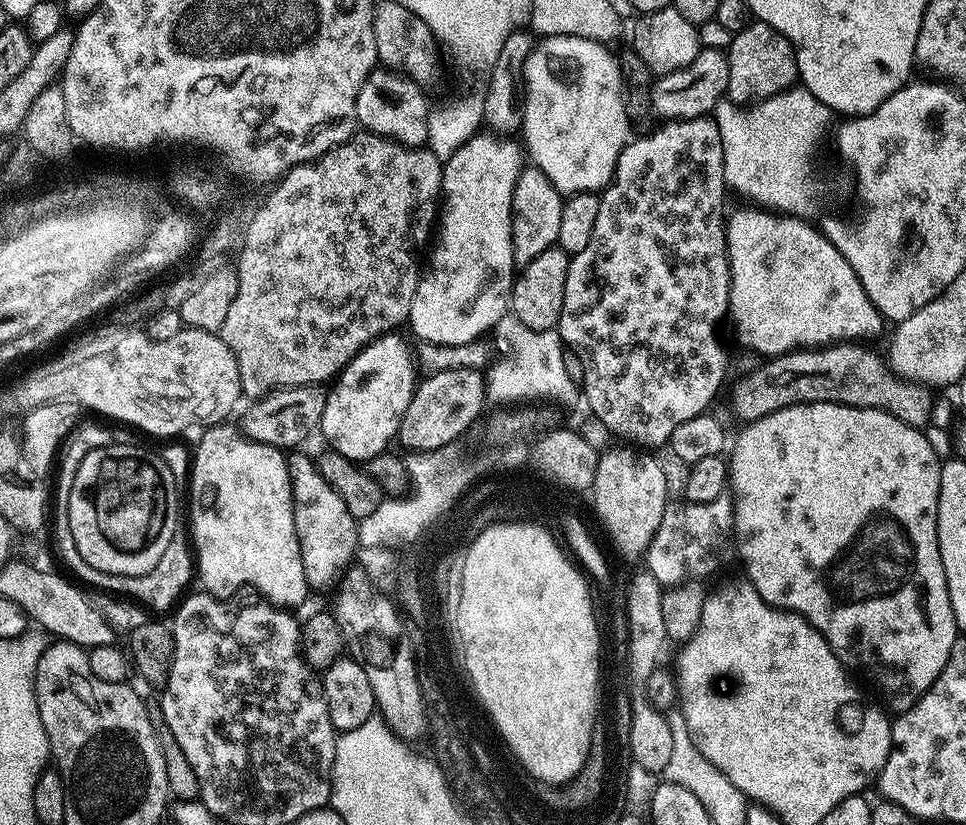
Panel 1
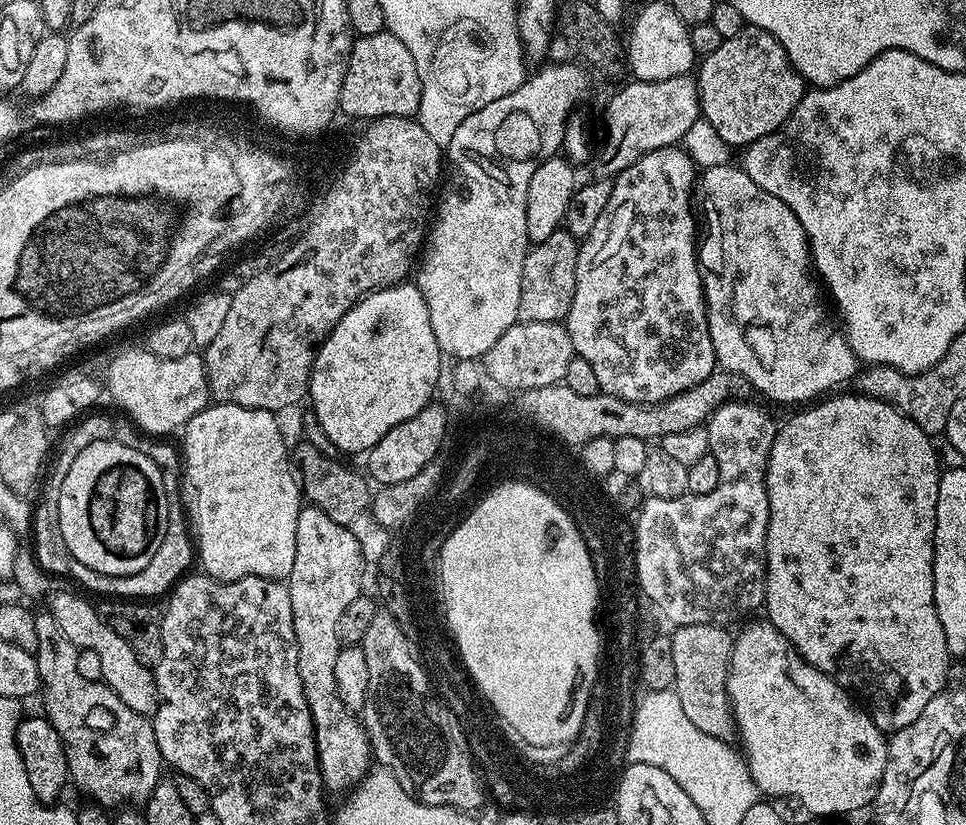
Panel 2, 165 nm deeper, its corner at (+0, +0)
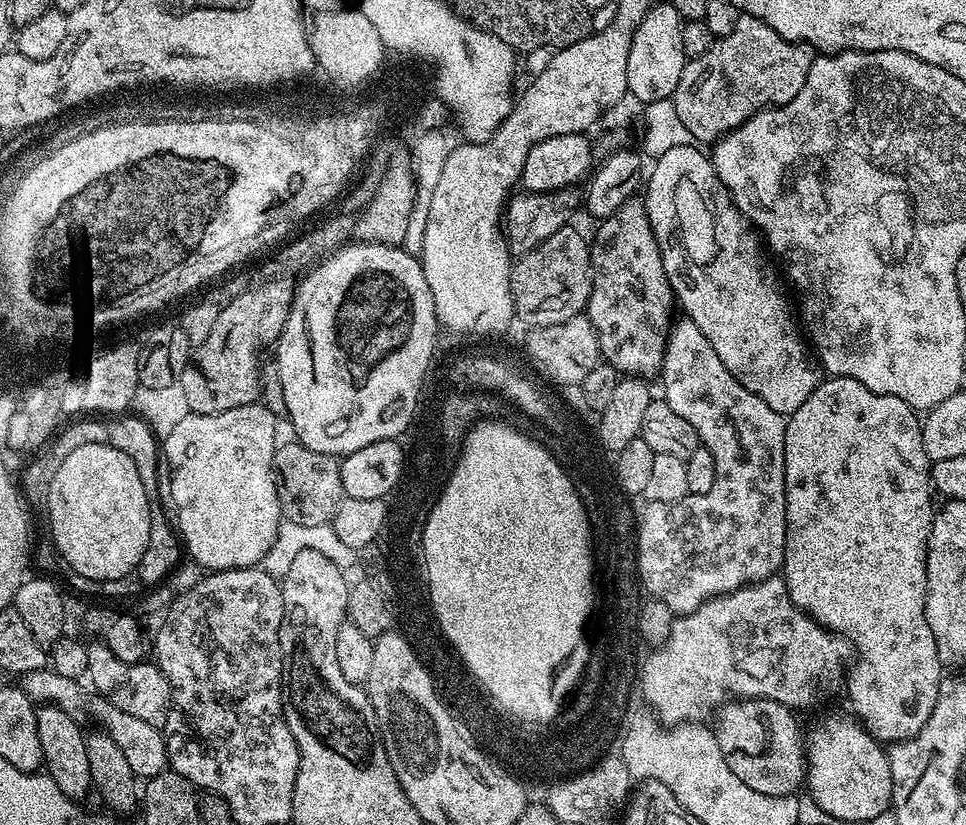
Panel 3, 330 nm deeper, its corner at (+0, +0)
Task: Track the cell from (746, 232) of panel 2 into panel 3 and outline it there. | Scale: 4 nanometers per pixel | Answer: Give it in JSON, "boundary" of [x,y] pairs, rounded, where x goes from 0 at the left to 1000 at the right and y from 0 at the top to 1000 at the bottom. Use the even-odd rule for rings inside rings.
{"boundary":[[[719,173],[698,177],[689,182],[689,187],[678,190],[676,199],[679,200],[675,210],[674,204],[670,210],[671,229],[665,234],[665,241],[677,288],[683,292],[685,318],[699,367],[708,372],[707,382],[716,388],[727,405],[731,405],[735,419],[739,419],[739,429],[747,434],[752,448],[756,448],[756,453],[760,453],[772,473],[784,475],[789,487],[793,487],[793,492],[805,503],[819,504],[830,487],[834,487],[834,482],[839,482],[841,474],[849,467],[851,456],[834,421],[821,370],[820,373],[816,370],[802,332],[791,316],[788,287],[762,253],[732,183],[726,182]],[[687,257],[700,257],[700,273],[693,281],[687,281]],[[696,291],[700,291],[704,301],[696,301]]]}

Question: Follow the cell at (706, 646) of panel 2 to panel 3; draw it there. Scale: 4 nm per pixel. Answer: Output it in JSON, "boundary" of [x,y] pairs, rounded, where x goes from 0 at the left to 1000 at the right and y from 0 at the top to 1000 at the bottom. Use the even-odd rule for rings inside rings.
{"boundary":[[[762,846],[757,851],[751,852],[748,857],[740,864],[741,878],[739,876],[739,891],[743,904],[747,909],[747,914],[752,919],[752,924],[760,933],[760,938],[764,938],[764,943],[768,943],[768,948],[772,948],[772,953],[776,953],[776,958],[785,958],[787,962],[793,962],[794,965],[819,965],[825,958],[824,954],[831,952],[834,945],[834,897],[830,891],[830,882],[824,879],[821,859],[815,858],[812,853],[806,853],[800,848],[776,848],[773,846]]]}

